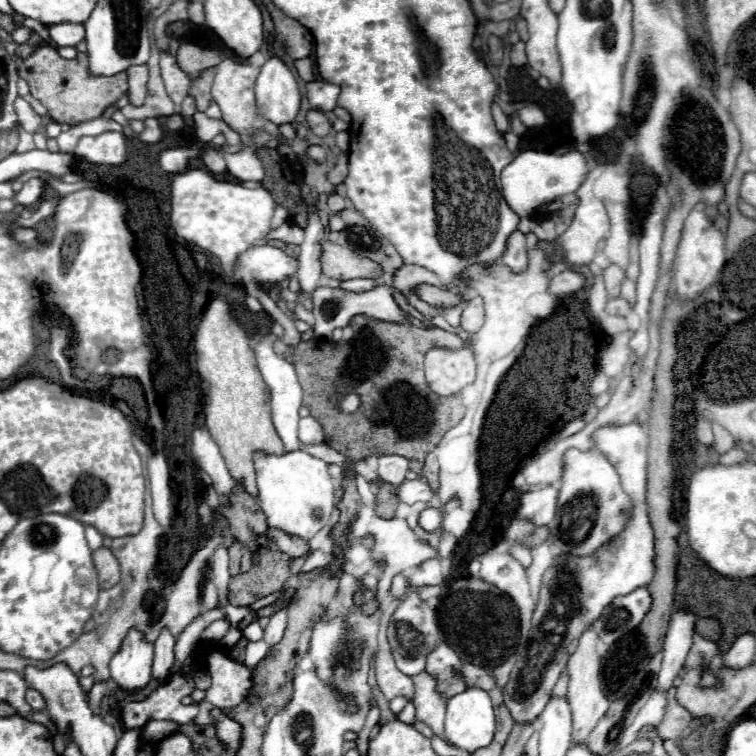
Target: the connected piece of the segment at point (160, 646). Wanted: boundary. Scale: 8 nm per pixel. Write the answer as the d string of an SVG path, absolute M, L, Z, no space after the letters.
M164 628L154 642L154 678L164 680L170 676L170 666L174 662L174 636Z

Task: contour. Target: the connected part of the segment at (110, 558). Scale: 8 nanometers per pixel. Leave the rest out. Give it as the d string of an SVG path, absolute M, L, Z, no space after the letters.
M98 548L94 552L94 564L100 578L100 588L110 588L120 580L120 564L108 548Z

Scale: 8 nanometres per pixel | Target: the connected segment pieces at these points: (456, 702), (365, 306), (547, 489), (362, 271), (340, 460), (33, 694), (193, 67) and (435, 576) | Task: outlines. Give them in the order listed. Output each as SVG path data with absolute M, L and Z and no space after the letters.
M466 688L452 696L446 706L446 738L456 748L474 754L494 738L494 708L482 688Z
M376 286L376 288L362 292L362 294L346 292L340 288L316 288L312 300L314 300L312 314L316 318L314 334L318 338L326 338L326 340L332 338L334 328L342 328L342 326L350 324L352 316L356 316L356 314L368 314L372 318L388 320L388 322L406 322L406 314L398 308L398 304L392 298L392 286Z
M536 485L526 491L520 491L520 508L518 516L528 518L538 526L554 522L558 512L558 495L560 486Z
M322 242L322 272L328 278L336 280L350 280L350 278L374 278L380 274L378 266L356 254L354 250L334 244L334 242Z
M322 442L322 444L310 444L310 446L302 444L300 448L306 450L308 454L312 454L312 456L324 460L324 462L334 462L334 464L338 464L338 466L346 466L346 458L344 458L340 452L332 450L332 448L330 448L328 444L324 444L324 442Z
M28 688L28 692L26 692L26 702L32 706L32 710L36 710L36 712L44 712L46 710L46 700L44 700L44 696L38 692L38 690L34 690L34 688Z
M184 42L184 44L180 44L180 48L178 48L178 52L176 52L176 60L178 60L178 66L180 66L190 78L196 78L202 70L216 66L216 64L222 60L222 56L220 56L218 50L202 48L202 46Z
M430 558L422 562L410 576L410 586L412 588L422 588L422 586L436 586L442 584L442 564L438 558Z

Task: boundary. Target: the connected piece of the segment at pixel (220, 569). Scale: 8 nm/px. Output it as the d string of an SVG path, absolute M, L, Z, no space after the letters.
M218 546L216 552L214 552L212 578L214 578L214 584L218 588L218 602L220 602L220 606L224 606L228 602L228 582L230 582L230 574L228 574L228 550L224 546Z

